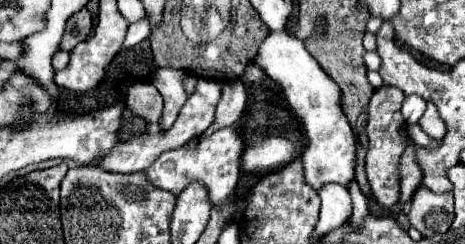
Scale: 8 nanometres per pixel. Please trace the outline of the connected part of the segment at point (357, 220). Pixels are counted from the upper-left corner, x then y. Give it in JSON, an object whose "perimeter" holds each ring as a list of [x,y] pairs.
{"perimeter":[[[353,180],[349,186],[349,194],[353,200],[353,216],[351,216],[351,224],[353,226],[361,226],[363,218],[369,214],[369,200],[365,194],[361,194],[361,188],[357,186],[357,180]]]}

